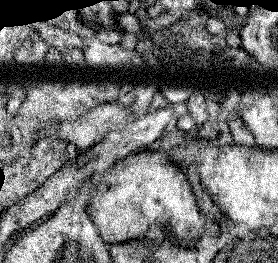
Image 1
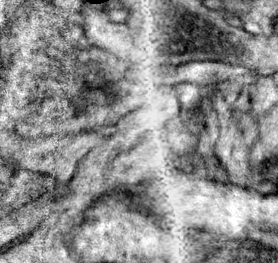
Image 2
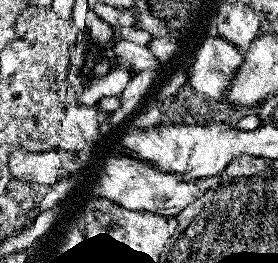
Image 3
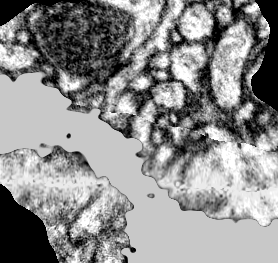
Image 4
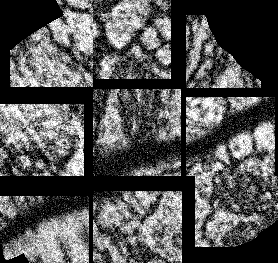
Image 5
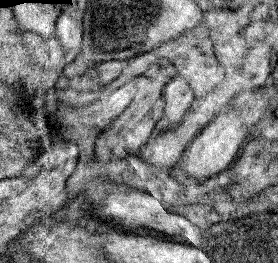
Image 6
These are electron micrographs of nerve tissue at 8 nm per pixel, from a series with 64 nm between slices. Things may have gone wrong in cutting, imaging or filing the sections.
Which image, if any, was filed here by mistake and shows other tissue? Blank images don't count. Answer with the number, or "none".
5

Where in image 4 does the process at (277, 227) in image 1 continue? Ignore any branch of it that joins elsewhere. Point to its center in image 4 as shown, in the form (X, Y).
(269, 142)

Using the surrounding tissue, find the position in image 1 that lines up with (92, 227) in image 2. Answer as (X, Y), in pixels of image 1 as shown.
(114, 194)

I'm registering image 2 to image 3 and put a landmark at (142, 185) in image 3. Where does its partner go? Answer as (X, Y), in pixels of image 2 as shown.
(144, 248)

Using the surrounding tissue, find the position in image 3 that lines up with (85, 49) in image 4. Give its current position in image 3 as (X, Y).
(176, 10)

